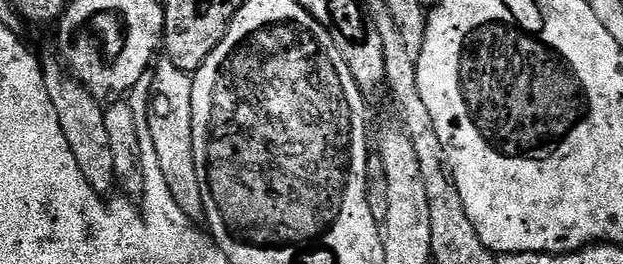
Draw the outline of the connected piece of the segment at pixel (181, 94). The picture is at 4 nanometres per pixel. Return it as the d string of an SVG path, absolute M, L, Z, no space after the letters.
M169 59L163 60L163 65L157 65L153 66L152 76L148 81L150 102L144 106L144 129L148 134L148 145L160 163L160 171L164 171L168 191L172 191L172 199L176 199L180 211L184 211L190 221L202 223L206 220L204 195L200 195L200 179L196 179L196 159L192 151L194 78L191 74L180 71L180 67L173 65Z

